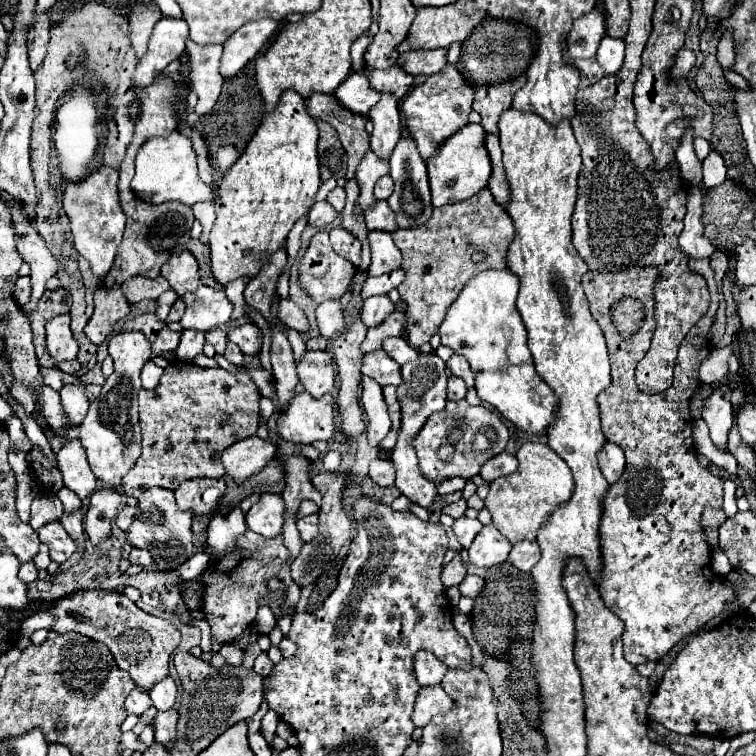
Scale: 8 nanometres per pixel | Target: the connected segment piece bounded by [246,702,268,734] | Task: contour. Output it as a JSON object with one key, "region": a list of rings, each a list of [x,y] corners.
{"region":[[[264,702],[262,706],[260,706],[260,710],[252,716],[252,718],[248,718],[246,720],[246,724],[248,724],[248,734],[254,734],[254,732],[260,732],[260,722],[262,722],[262,718],[264,718],[264,714],[268,712],[268,704]]]}

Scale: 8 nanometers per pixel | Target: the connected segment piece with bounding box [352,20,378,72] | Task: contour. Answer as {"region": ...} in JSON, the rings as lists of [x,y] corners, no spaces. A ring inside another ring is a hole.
{"region":[[[374,20],[370,30],[366,34],[362,34],[354,44],[352,44],[352,70],[354,72],[364,72],[364,52],[368,48],[368,44],[374,38],[374,32],[378,30],[378,22]]]}

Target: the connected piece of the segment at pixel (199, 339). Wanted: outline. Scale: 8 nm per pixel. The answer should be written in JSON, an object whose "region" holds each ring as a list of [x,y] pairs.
{"region":[[[182,330],[180,336],[180,346],[176,348],[176,356],[180,362],[192,362],[196,358],[196,354],[202,352],[204,346],[204,334],[196,332],[196,330]]]}

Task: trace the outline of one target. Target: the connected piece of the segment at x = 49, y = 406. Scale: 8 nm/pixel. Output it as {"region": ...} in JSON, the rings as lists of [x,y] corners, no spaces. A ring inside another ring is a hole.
{"region":[[[118,332],[108,342],[108,354],[114,360],[114,372],[106,378],[106,382],[102,386],[102,394],[90,404],[90,410],[88,410],[86,418],[80,424],[70,424],[68,422],[68,418],[66,418],[66,414],[62,410],[60,394],[56,390],[52,390],[50,386],[42,386],[40,390],[34,390],[32,396],[34,396],[38,412],[48,422],[48,426],[52,428],[52,432],[56,436],[64,438],[64,442],[68,442],[68,440],[80,440],[80,444],[88,452],[88,460],[90,460],[90,468],[92,468],[94,476],[98,480],[102,480],[106,486],[116,488],[116,486],[120,486],[120,482],[128,474],[128,470],[134,466],[134,462],[138,460],[140,450],[142,450],[142,446],[140,446],[142,434],[140,434],[140,424],[138,424],[138,398],[136,398],[136,394],[142,388],[142,384],[140,384],[140,370],[152,358],[152,350],[150,350],[150,342],[146,340],[146,336],[142,332]]]}

